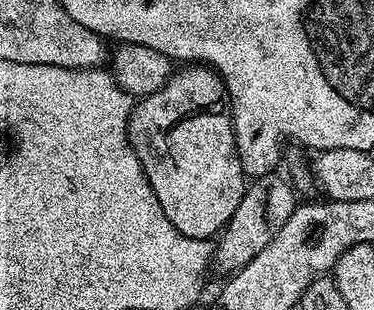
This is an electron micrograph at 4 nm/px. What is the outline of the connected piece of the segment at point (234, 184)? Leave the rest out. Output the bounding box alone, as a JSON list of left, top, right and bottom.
[128,64,246,239]

